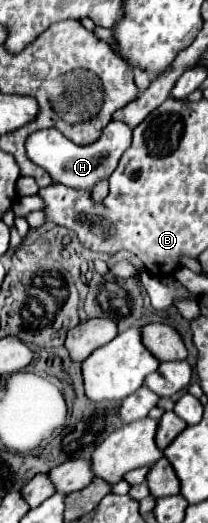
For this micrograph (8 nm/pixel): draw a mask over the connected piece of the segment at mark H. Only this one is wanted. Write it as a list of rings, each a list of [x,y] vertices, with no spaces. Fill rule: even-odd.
[[[111,120],[101,138],[95,140],[93,144],[87,146],[77,146],[75,142],[71,142],[69,138],[65,138],[59,130],[37,130],[33,134],[29,134],[25,148],[27,148],[27,156],[41,168],[45,168],[53,182],[59,182],[63,186],[69,188],[77,188],[77,190],[85,190],[85,192],[93,192],[93,188],[101,182],[101,180],[109,180],[109,176],[113,174],[113,170],[117,168],[119,158],[123,156],[123,152],[131,146],[131,128],[123,122],[115,122]]]

